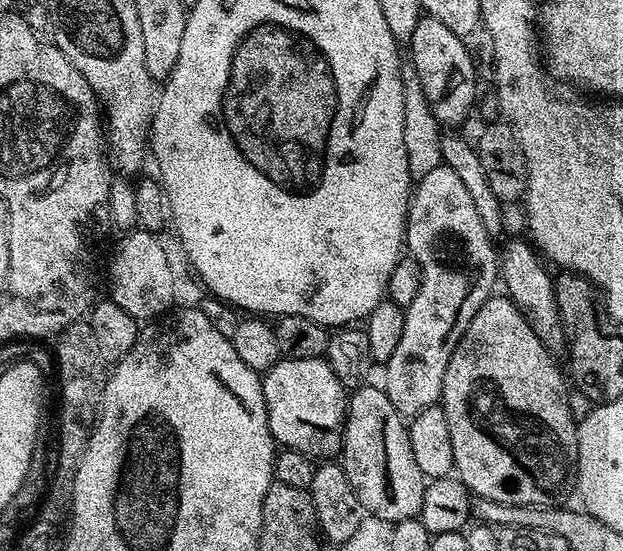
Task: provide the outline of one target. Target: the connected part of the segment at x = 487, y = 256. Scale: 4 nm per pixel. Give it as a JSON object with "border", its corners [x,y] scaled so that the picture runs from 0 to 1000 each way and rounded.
{"border":[[[709,301],[692,309],[692,316],[677,319],[668,328],[657,358],[657,388],[650,394],[648,448],[653,452],[655,461],[645,463],[644,470],[637,474],[634,486],[628,490],[621,525],[623,543],[632,544],[642,559],[650,561],[647,613],[640,613],[640,628],[634,628],[634,642],[628,642],[624,659],[616,662],[615,668],[615,675],[618,675],[615,710],[623,715],[628,737],[634,737],[634,744],[644,757],[666,757],[679,744],[685,744],[706,728],[708,710],[711,708],[711,679],[717,672],[717,657],[724,657],[724,642],[730,635],[730,628],[737,628],[737,621],[743,613],[756,577],[762,577],[769,555],[775,555],[775,548],[785,543],[793,528],[791,514],[796,517],[801,508],[801,457],[796,448],[791,452],[791,436],[793,430],[775,410],[775,396],[769,396],[769,381],[762,381],[762,359],[756,359],[756,345],[750,345],[750,338],[743,338],[743,328],[737,325],[737,316],[730,316],[730,309]]]}

